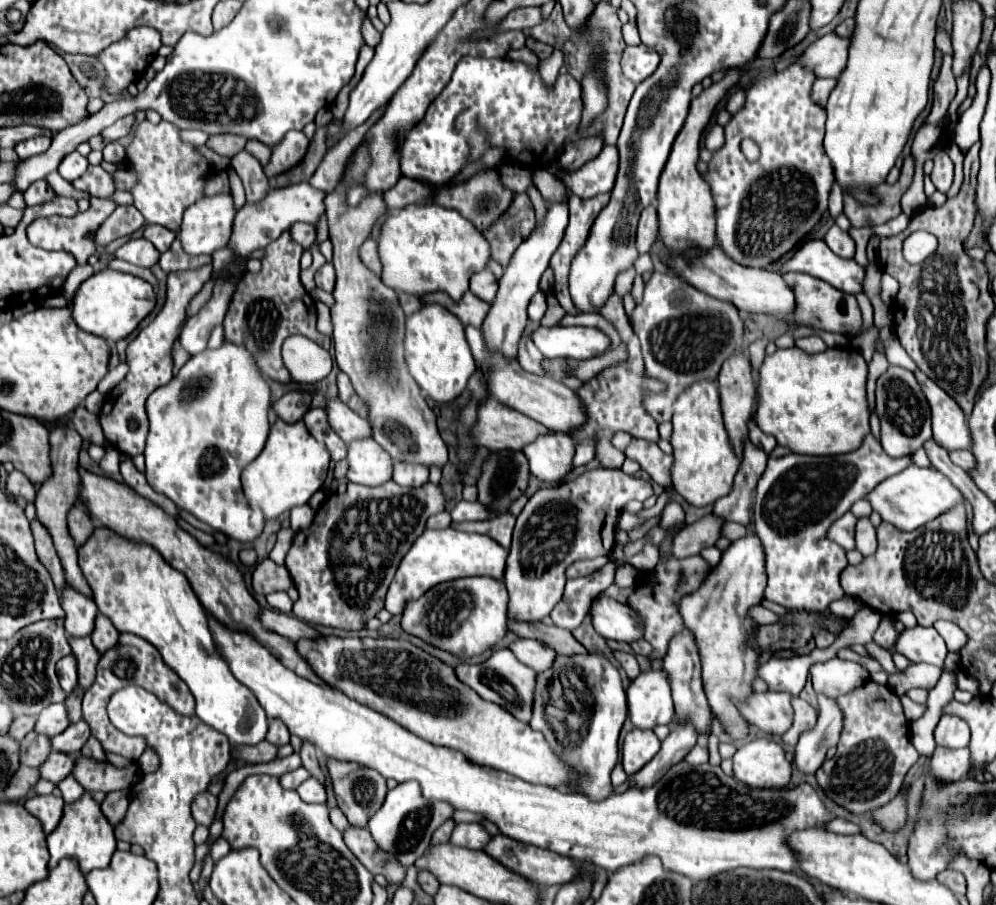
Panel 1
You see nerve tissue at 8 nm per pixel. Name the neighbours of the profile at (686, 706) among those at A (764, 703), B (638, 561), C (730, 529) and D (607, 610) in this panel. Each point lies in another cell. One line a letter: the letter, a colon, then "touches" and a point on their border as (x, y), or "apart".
A: apart
B: apart
C: apart
D: apart

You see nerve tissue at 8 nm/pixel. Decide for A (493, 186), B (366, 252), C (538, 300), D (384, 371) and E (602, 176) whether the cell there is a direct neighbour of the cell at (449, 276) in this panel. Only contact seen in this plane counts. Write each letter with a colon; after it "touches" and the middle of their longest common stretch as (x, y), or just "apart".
A: touches (459, 214)
B: touches (378, 255)
C: apart
D: touches (387, 285)
E: apart

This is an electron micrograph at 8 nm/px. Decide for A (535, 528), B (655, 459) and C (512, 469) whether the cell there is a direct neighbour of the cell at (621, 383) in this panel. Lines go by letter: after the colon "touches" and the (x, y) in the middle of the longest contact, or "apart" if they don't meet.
A: touches (610, 468)
B: touches (645, 440)
C: apart

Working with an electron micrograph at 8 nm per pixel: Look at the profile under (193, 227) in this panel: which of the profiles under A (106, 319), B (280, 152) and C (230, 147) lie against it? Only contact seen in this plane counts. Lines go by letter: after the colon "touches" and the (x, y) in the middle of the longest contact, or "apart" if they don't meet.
A: apart
B: apart
C: apart

